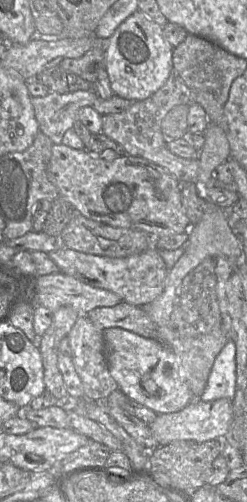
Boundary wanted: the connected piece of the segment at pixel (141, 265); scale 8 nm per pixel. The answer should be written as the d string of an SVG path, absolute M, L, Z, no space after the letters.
M61 247L48 255L59 268L59 272L72 276L92 287L111 291L120 296L123 302L134 306L147 305L160 296L169 271L160 251L155 247L125 258L87 254L66 247Z

